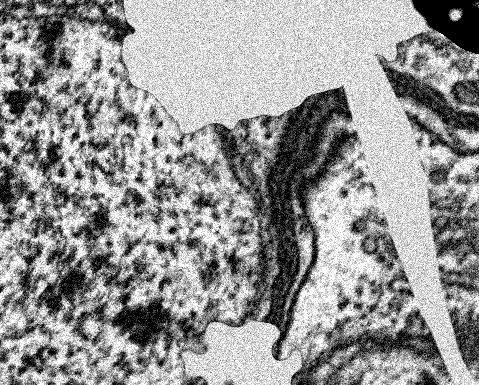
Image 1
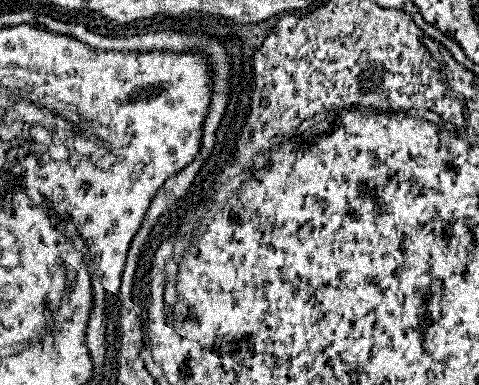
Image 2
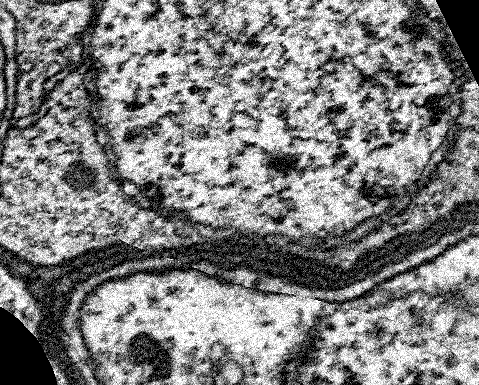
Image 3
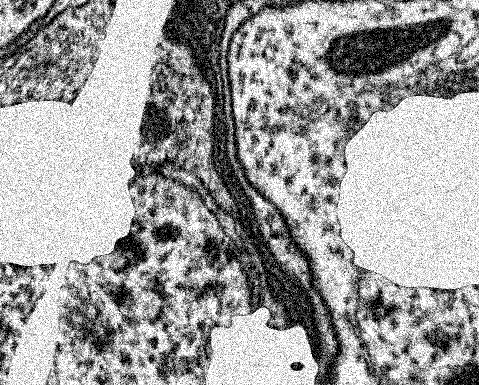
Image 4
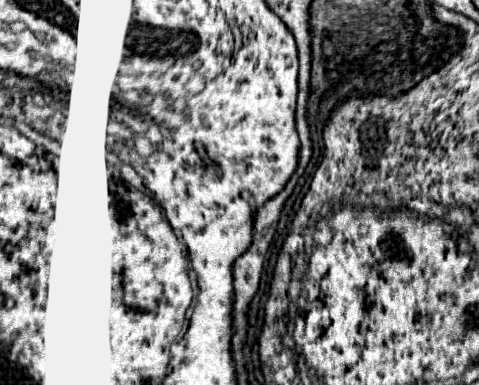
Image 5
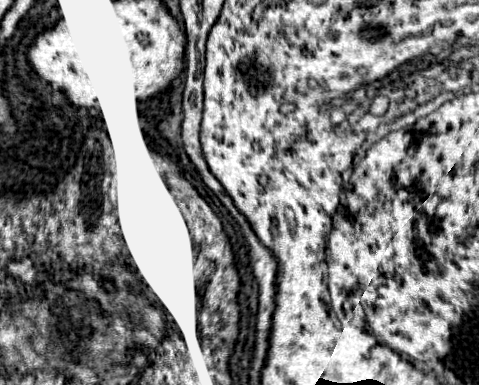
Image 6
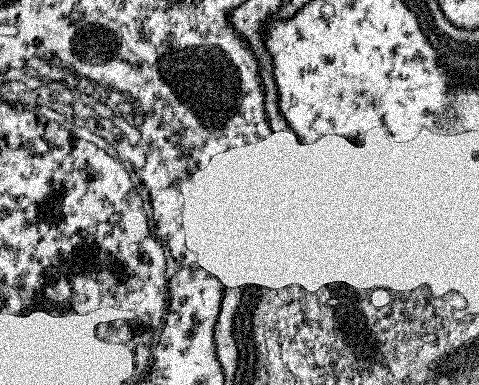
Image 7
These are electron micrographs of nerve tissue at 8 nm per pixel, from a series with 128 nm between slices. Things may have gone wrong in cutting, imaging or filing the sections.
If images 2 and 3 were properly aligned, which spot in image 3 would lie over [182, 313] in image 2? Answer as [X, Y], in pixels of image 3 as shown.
[363, 238]

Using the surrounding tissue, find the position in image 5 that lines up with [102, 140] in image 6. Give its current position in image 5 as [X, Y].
[365, 137]

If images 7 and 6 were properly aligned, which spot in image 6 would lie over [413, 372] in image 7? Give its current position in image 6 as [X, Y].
[27, 380]

